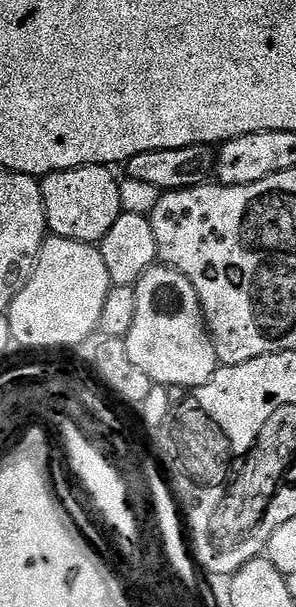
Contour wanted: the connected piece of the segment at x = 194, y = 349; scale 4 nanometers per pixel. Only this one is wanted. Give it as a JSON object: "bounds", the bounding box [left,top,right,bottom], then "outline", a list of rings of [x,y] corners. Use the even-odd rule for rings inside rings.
{"bounds":[124,265,218,389],"outline":[[[154,265],[134,286],[138,297],[138,310],[134,313],[134,325],[130,325],[130,333],[124,338],[130,361],[134,361],[134,365],[138,365],[138,369],[142,369],[142,373],[146,373],[146,377],[150,377],[153,384],[169,389],[191,389],[210,381],[218,366],[216,350],[204,322],[204,310],[200,307],[198,293],[194,293],[194,285],[190,285],[183,273],[175,271],[173,267]]]}

